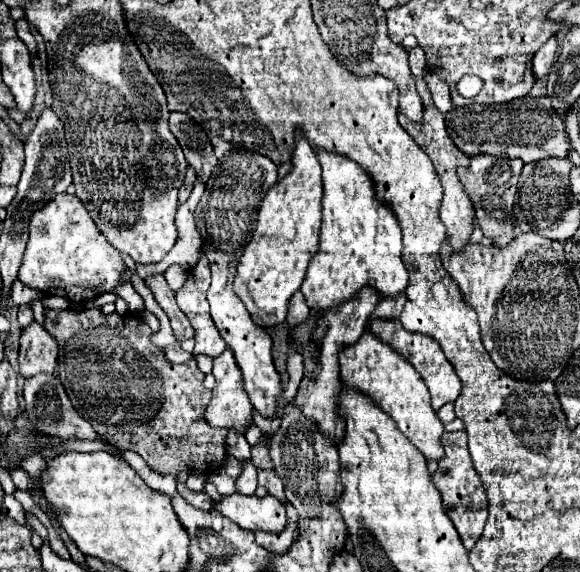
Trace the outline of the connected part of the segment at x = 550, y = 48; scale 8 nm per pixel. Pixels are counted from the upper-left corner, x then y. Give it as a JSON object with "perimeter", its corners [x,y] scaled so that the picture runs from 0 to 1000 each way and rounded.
{"perimeter":[[[952,63],[917,101],[917,126],[928,140],[948,126],[955,105],[959,105],[959,84],[962,84],[962,77],[959,77],[959,66]]]}

